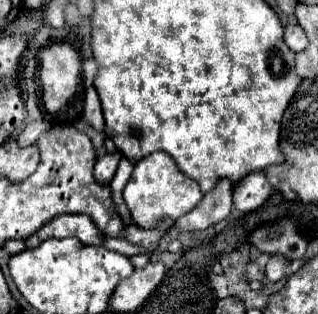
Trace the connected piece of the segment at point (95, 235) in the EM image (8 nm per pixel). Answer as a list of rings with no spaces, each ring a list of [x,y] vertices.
[[[59,215],[27,239],[27,249],[39,247],[49,237],[79,237],[81,243],[87,245],[101,245],[101,239],[107,239],[89,219],[85,219],[85,215]]]

